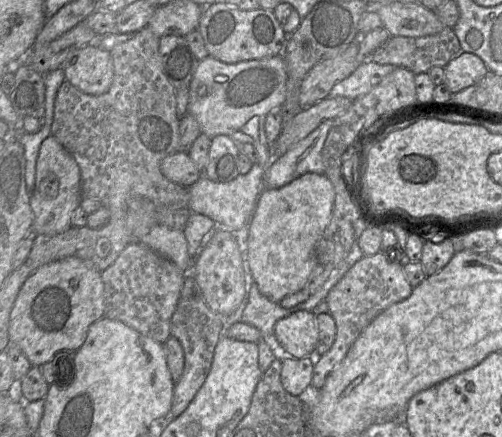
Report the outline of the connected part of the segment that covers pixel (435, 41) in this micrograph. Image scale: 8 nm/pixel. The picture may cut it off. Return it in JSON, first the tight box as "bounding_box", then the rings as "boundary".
{"bounding_box":[368,26,460,74],"boundary":[[[445,26],[440,33],[435,35],[422,37],[391,36],[368,59],[378,64],[392,64],[400,68],[406,68],[414,74],[419,74],[428,72],[435,66],[444,68],[460,50],[460,42],[453,28]]]}

